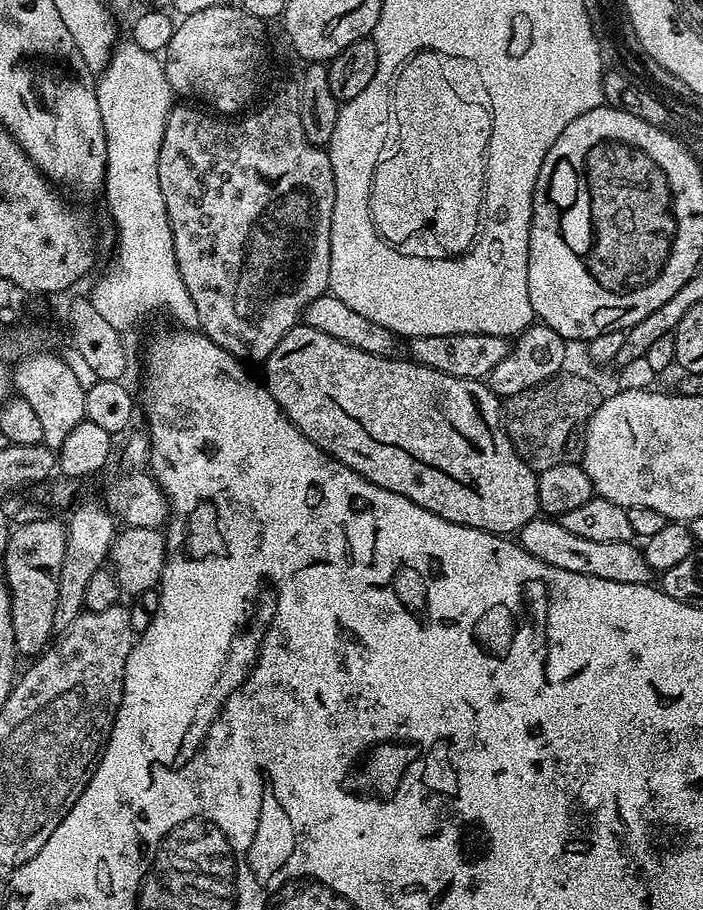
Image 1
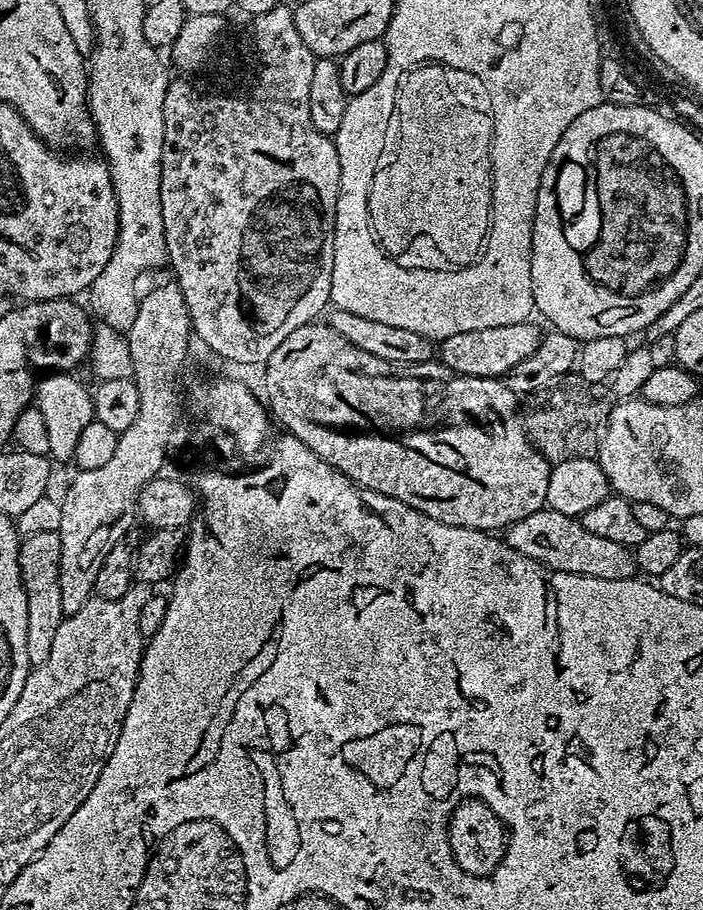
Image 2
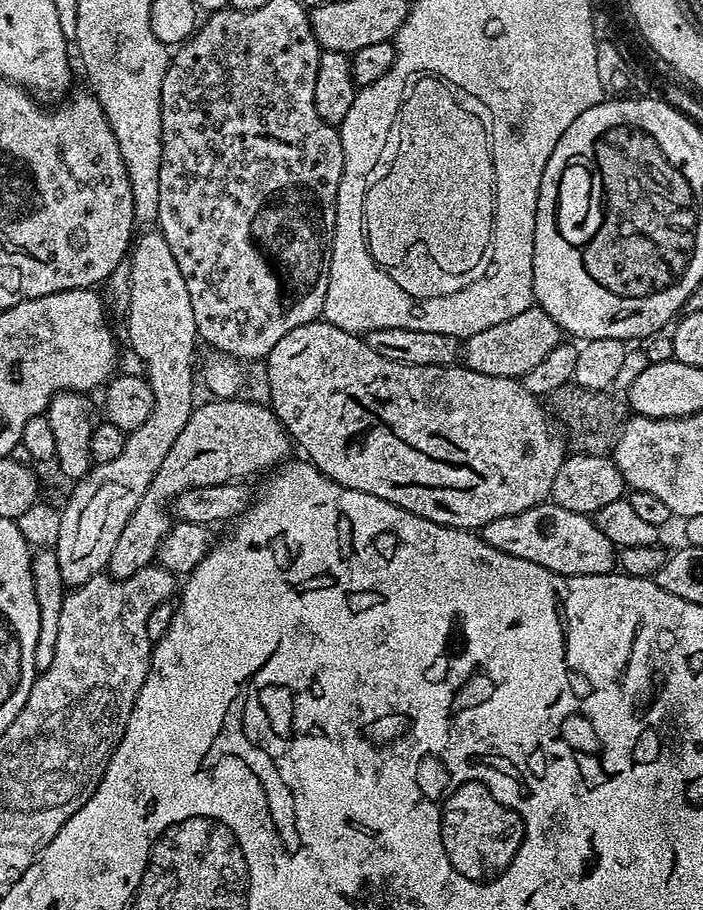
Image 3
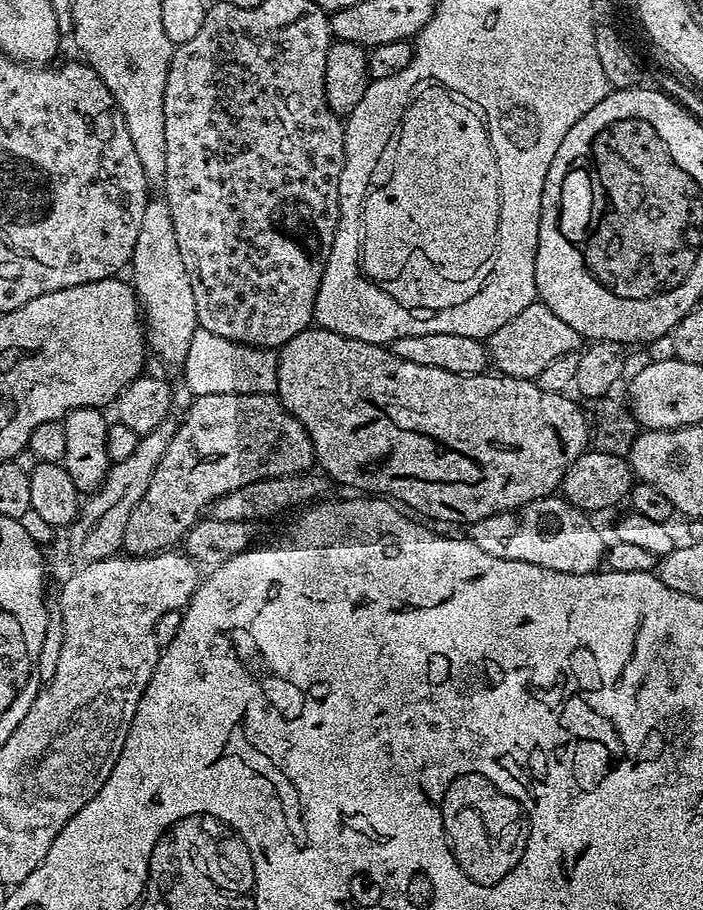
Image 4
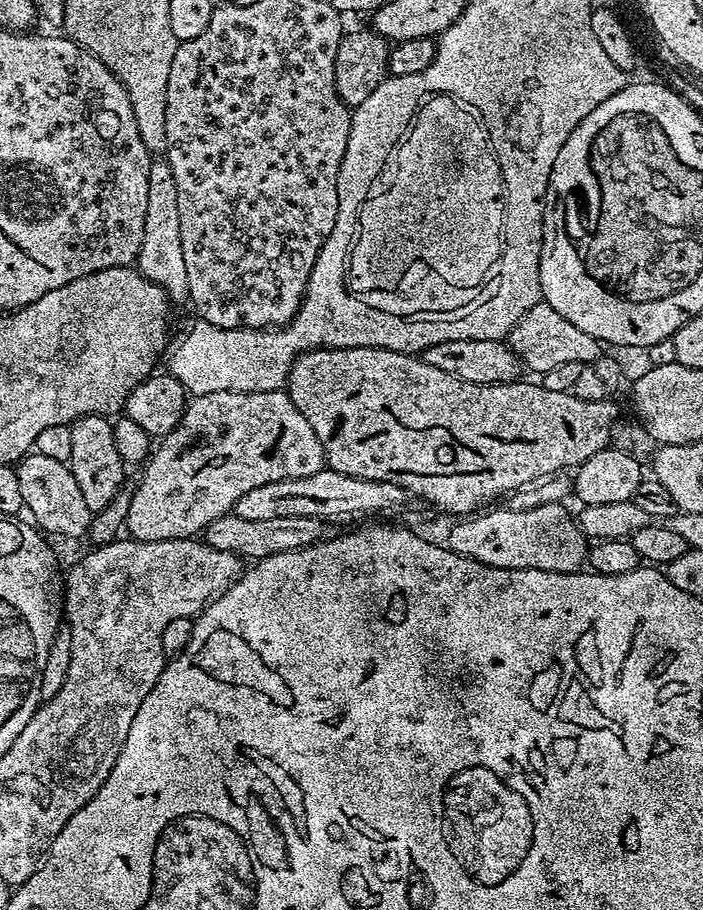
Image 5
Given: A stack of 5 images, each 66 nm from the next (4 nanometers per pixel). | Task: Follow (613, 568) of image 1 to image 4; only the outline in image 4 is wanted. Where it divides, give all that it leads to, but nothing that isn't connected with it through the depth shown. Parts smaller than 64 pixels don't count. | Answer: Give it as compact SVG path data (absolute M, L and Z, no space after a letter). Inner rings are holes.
M563 495L543 496L540 500L522 506L518 511L494 514L470 526L474 546L494 554L494 558L510 558L558 570L562 574L595 572L606 560L606 539L591 524L589 513L564 499Z

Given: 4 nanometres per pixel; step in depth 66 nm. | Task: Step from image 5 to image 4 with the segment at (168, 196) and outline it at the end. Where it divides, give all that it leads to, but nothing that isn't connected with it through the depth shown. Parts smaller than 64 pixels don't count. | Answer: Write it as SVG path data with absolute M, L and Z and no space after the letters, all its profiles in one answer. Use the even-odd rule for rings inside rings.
M162 198L149 199L146 211L142 213L142 230L138 230L138 243L134 245L134 254L130 265L130 283L136 290L137 301L142 305L142 323L146 329L146 344L165 360L172 364L182 362L186 358L186 350L190 350L190 338L194 338L196 329L196 311L194 310L194 289L190 286L190 278L186 274L186 265L182 262L182 253L178 250L178 242L174 235L174 222L170 222L168 204Z

